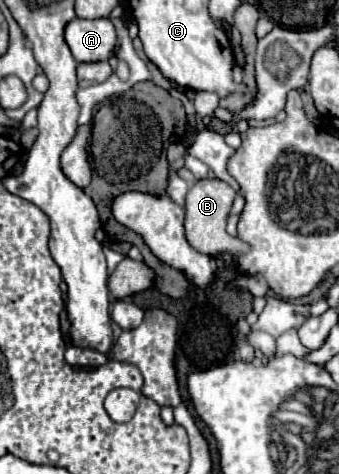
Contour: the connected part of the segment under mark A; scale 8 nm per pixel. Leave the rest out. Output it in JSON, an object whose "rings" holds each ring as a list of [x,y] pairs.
{"rings":[[[75,17],[65,25],[65,41],[77,63],[103,61],[113,55],[117,45],[115,25],[107,19]]]}

